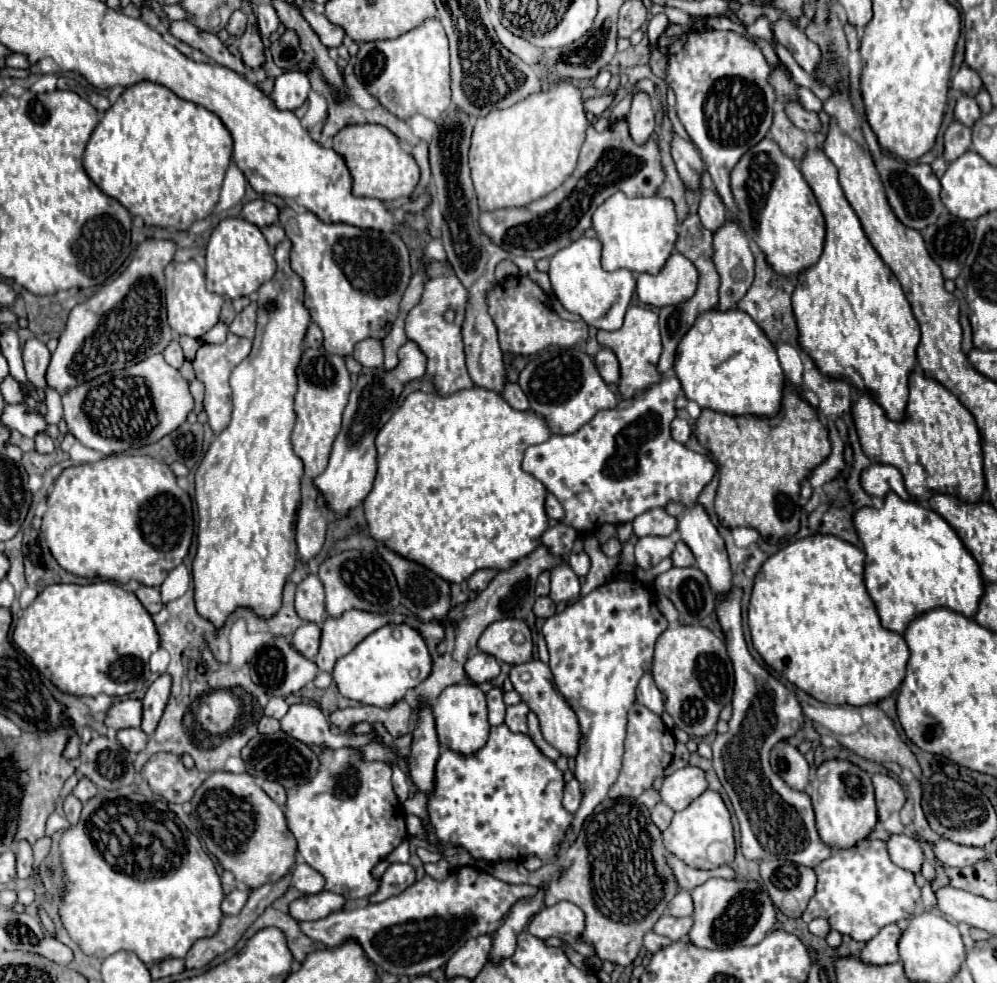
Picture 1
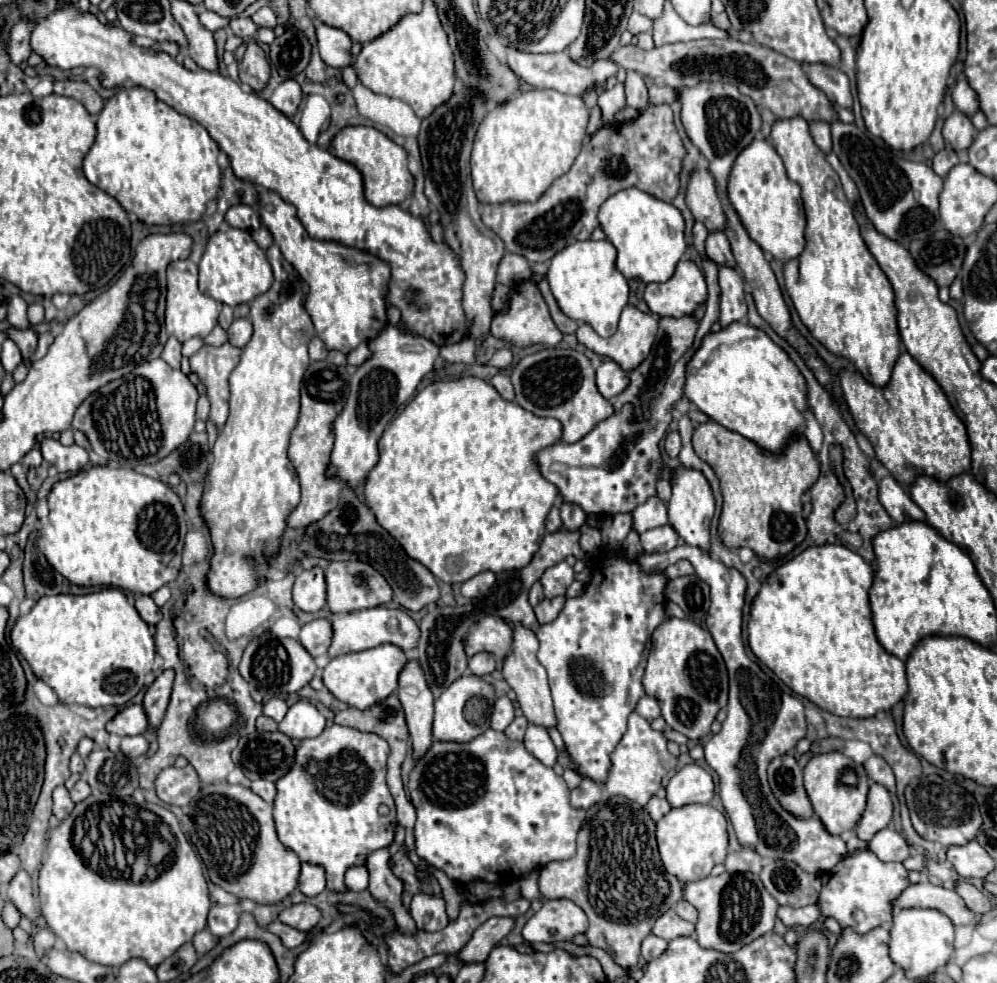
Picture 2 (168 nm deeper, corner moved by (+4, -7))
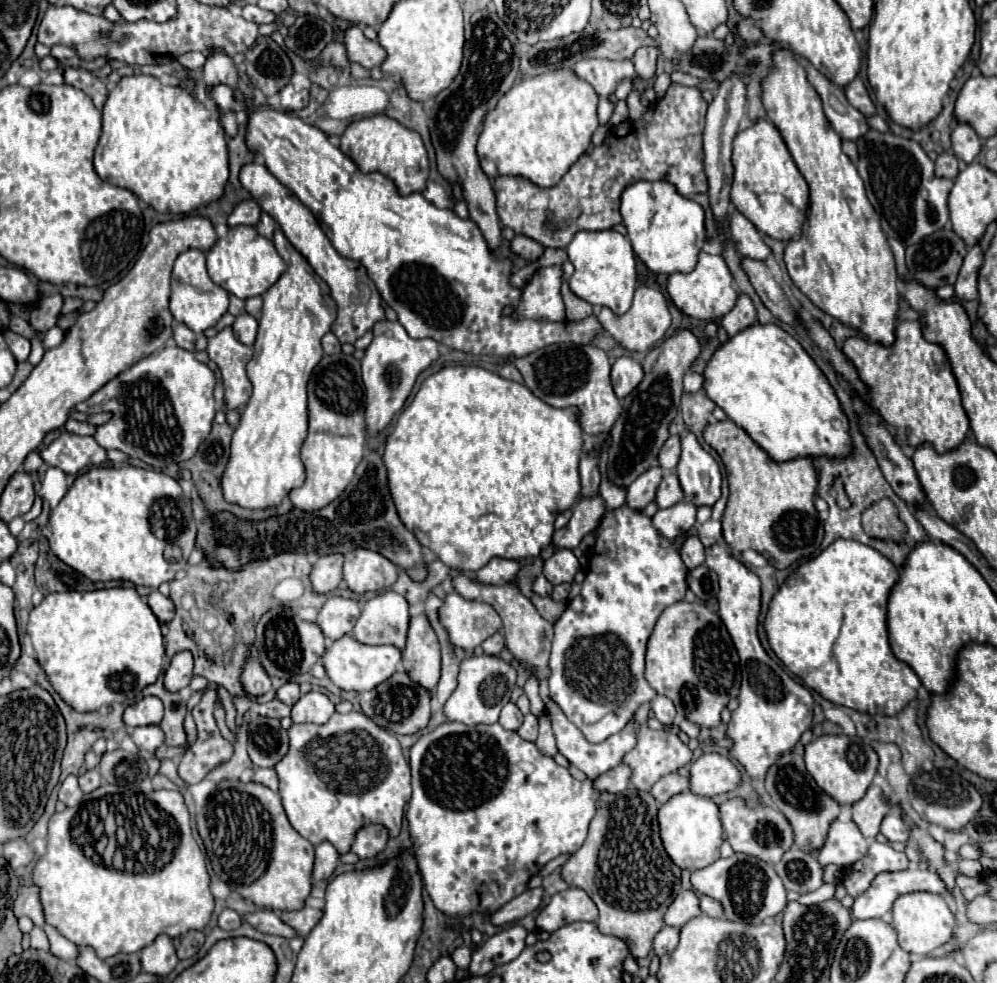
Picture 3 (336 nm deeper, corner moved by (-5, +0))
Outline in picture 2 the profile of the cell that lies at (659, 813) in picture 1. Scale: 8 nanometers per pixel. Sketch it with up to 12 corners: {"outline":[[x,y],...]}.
{"outline":[[653,796],[647,802],[647,812],[655,822],[669,810],[665,798]]}

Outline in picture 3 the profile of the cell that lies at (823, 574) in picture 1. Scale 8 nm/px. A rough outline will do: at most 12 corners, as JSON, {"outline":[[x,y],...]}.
{"outline":[[838,539],[772,597],[776,657],[824,699],[894,715],[918,675],[886,631],[898,569]]}

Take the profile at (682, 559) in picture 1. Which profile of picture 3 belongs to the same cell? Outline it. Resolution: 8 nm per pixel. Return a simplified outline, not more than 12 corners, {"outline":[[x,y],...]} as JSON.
{"outline":[[696,535],[684,541],[680,557],[688,569],[704,563],[704,545]]}

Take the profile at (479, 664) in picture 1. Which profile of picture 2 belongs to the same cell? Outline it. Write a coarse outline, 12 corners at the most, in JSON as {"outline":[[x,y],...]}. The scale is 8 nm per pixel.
{"outline":[[489,652],[469,658],[469,670],[487,676],[495,670],[495,658]]}

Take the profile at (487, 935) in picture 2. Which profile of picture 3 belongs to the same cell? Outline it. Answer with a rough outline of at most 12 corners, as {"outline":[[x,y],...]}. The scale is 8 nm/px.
{"outline":[[526,889],[492,913],[496,927],[518,923],[542,899],[542,889]]}

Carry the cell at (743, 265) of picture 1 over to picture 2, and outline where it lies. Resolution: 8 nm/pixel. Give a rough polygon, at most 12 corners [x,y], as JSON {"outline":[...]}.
{"outline":[[719,266],[721,328],[745,320],[743,278]]}

